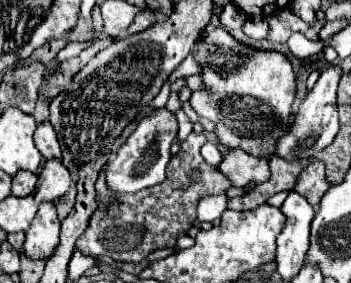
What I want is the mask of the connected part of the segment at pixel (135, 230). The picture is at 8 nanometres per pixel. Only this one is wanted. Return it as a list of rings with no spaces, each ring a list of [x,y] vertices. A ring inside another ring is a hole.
[[[191,133],[185,143],[181,143],[181,151],[171,159],[165,183],[159,183],[153,189],[143,189],[133,195],[113,193],[109,205],[99,203],[99,209],[93,213],[87,231],[77,239],[77,249],[87,255],[105,255],[115,261],[143,261],[149,253],[157,249],[175,249],[179,237],[185,237],[195,221],[197,201],[205,195],[221,195],[231,183],[217,171],[217,167],[209,165],[199,149],[205,143],[205,135]],[[201,169],[203,181],[191,185],[189,171]]]

